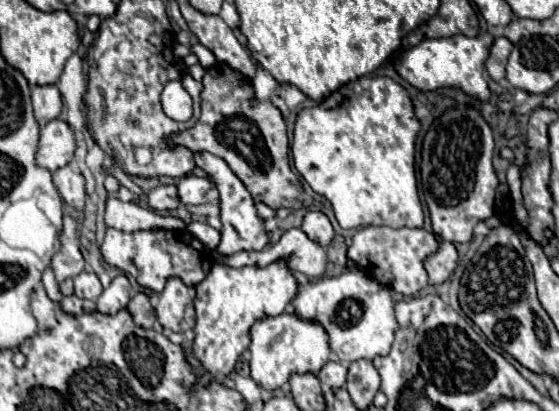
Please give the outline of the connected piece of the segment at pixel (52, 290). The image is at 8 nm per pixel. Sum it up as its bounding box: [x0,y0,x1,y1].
[43,268,63,302]

